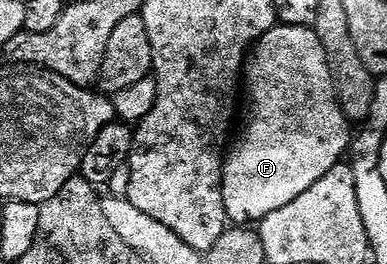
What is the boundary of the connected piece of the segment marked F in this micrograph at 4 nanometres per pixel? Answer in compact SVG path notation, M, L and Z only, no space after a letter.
M279 23L276 24L274 29L270 29L263 38L255 42L253 52L246 62L245 89L246 85L247 130L244 131L243 137L237 138L236 141L234 138L223 163L223 198L225 199L227 220L239 227L247 227L252 223L264 221L266 217L273 215L273 211L281 211L281 207L293 203L293 199L297 199L297 195L305 195L305 191L309 191L309 187L313 187L313 183L317 183L317 179L321 179L321 175L329 175L329 171L333 171L333 167L340 164L348 156L353 145L353 129L347 117L341 111L339 101L335 98L335 84L331 78L329 63L325 59L325 51L322 49L321 41L315 34L314 28L306 25L284 25Z

